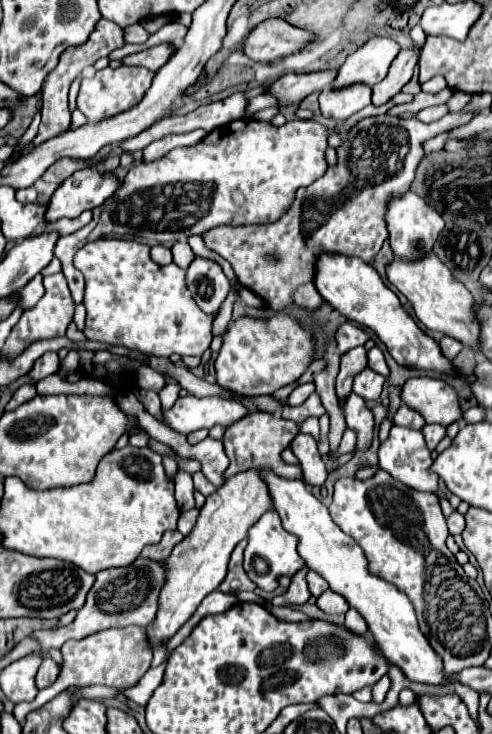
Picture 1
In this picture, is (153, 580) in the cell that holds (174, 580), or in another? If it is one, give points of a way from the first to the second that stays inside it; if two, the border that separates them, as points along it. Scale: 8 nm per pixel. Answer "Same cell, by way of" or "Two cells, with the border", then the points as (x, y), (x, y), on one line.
Two cells, with the border (144, 628), (147, 628), (147, 625), (150, 625), (155, 620), (155, 615), (158, 611), (158, 596), (165, 584), (165, 568), (162, 563)

